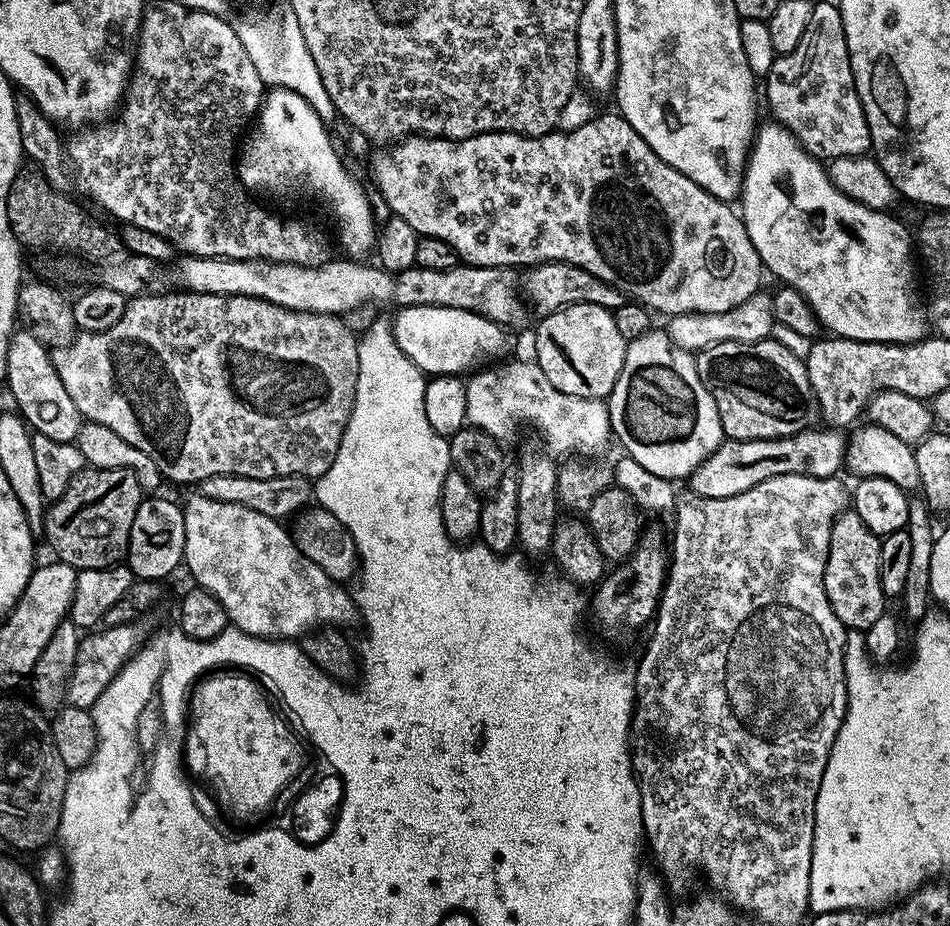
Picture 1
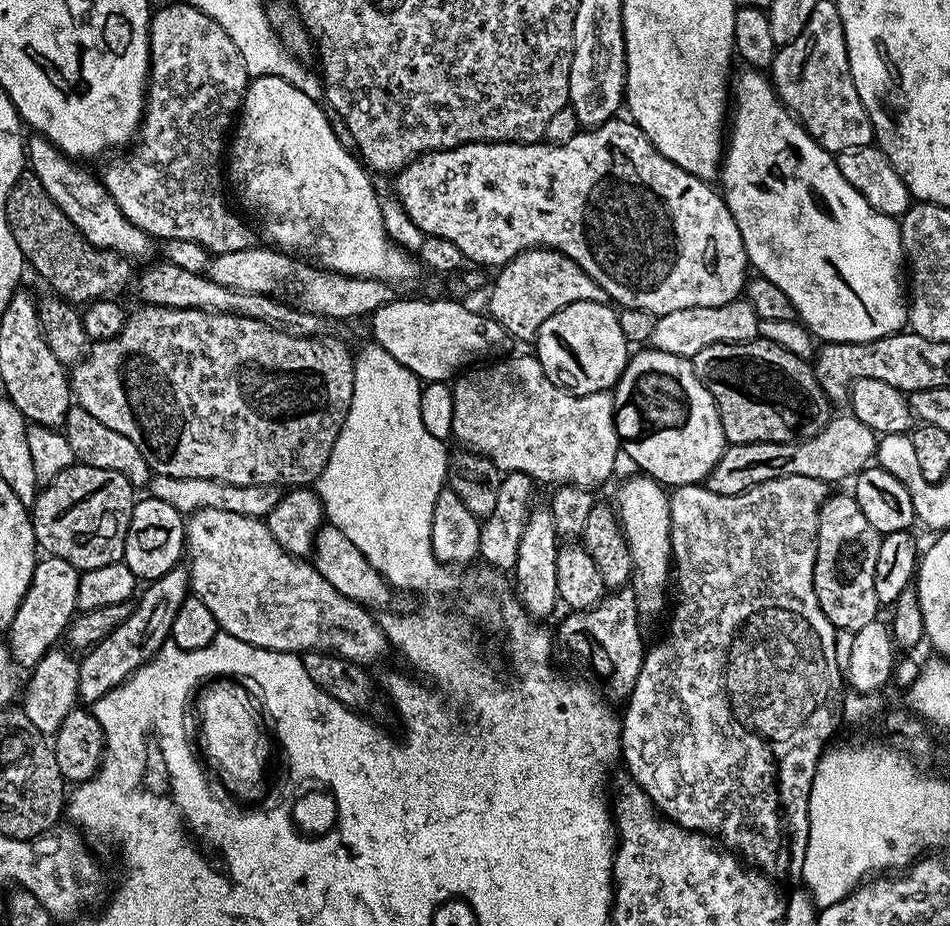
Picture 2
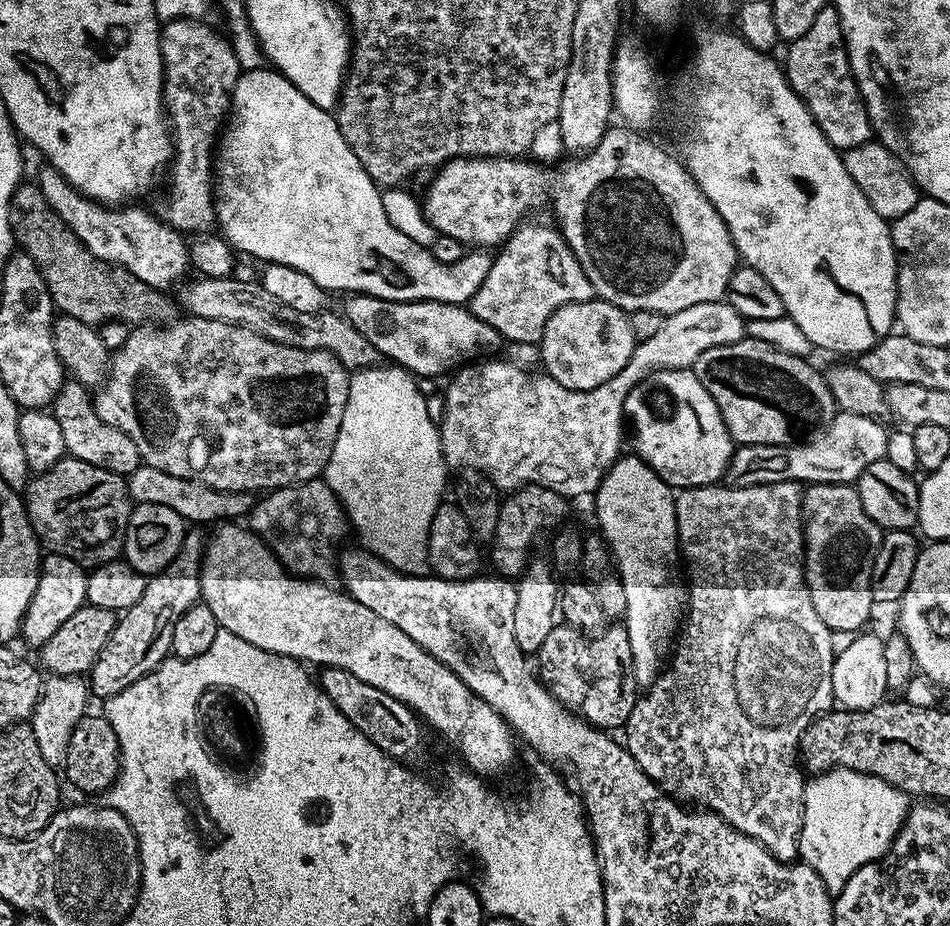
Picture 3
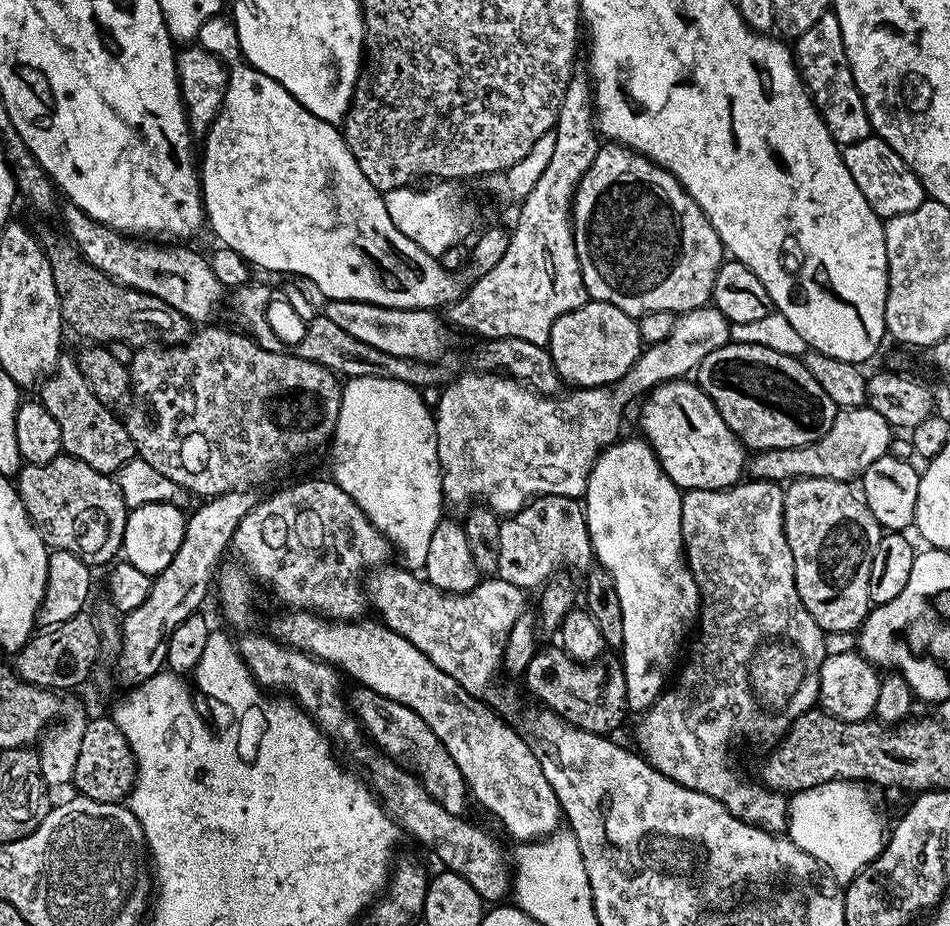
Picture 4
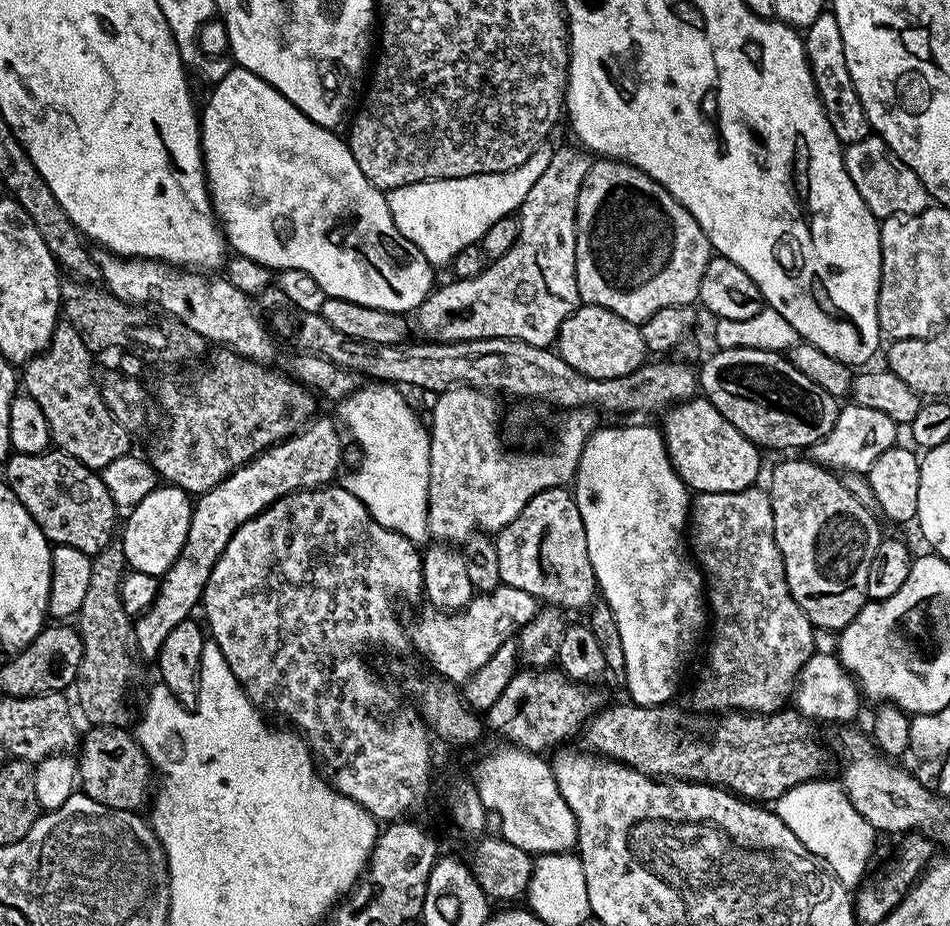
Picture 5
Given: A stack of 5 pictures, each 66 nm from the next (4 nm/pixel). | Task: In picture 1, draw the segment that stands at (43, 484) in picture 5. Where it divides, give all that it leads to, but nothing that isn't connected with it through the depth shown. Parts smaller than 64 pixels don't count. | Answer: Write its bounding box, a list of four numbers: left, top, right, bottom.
[43,467,142,569]

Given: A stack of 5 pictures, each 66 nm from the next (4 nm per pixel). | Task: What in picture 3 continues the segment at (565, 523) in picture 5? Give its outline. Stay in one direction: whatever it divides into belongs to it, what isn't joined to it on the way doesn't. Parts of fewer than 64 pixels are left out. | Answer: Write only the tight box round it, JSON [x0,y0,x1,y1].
[490,484,569,578]

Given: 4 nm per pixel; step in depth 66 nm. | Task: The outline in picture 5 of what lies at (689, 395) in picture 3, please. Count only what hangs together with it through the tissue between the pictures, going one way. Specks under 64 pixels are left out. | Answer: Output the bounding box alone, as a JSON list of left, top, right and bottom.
[663,398,761,493]

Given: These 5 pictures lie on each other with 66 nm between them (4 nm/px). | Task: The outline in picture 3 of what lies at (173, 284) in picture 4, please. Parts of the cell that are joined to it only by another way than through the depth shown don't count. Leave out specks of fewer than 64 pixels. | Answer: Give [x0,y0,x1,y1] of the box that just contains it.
[38,166,190,290]

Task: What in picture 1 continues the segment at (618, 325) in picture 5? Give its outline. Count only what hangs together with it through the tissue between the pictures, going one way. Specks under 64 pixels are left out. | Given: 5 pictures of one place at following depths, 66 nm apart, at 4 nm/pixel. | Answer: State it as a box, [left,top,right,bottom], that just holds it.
[535,303,627,400]

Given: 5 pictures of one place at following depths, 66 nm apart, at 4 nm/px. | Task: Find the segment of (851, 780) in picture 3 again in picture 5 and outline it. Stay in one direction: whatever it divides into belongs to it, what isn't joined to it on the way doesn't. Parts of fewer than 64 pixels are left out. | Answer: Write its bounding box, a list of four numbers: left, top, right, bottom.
[774,783,878,890]

